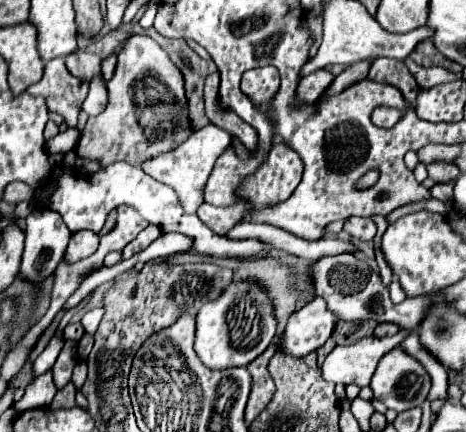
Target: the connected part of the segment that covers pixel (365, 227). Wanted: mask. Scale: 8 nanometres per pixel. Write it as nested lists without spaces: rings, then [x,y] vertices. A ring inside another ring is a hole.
[[[350,217],[344,225],[344,231],[360,241],[372,241],[376,235],[376,223],[366,217]]]

